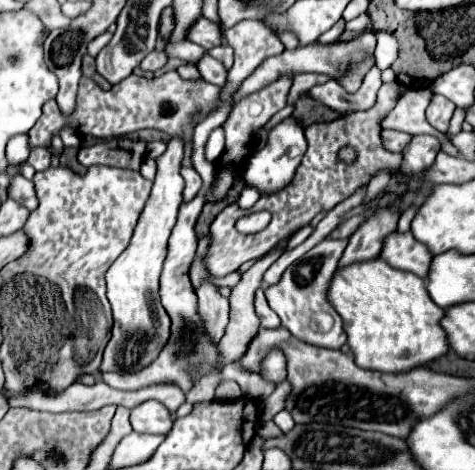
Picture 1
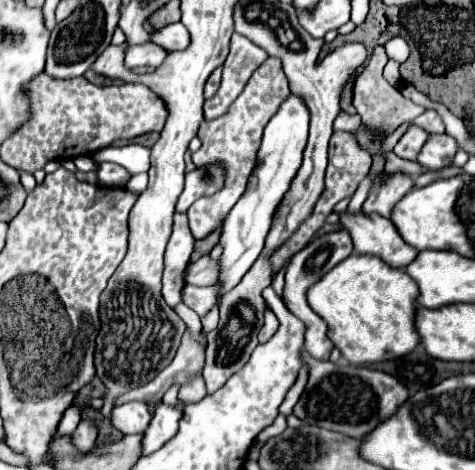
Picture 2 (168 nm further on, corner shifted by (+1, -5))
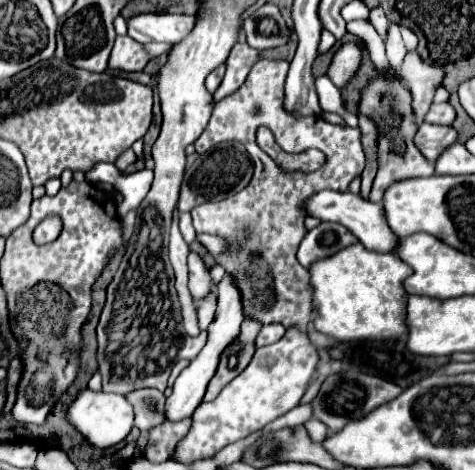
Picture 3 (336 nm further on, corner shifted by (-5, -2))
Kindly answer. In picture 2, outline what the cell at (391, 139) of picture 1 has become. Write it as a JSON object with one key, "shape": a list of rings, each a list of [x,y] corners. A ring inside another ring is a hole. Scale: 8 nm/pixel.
{"shape":[[[412,124],[412,126],[406,130],[406,134],[398,140],[398,144],[394,146],[394,152],[396,152],[398,156],[406,158],[406,160],[416,160],[418,150],[420,150],[422,144],[426,142],[426,138],[428,138],[428,134],[426,134],[424,130],[420,130],[418,126]]]}

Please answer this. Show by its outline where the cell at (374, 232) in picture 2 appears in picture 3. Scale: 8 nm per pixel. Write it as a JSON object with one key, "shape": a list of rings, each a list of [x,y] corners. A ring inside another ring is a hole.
{"shape":[[[318,191],[312,197],[308,197],[304,201],[304,211],[310,217],[316,217],[320,221],[334,221],[334,223],[342,223],[348,231],[352,231],[356,235],[356,239],[372,251],[390,251],[392,253],[392,243],[396,243],[396,237],[392,235],[392,231],[386,227],[384,223],[384,213],[382,207],[378,203],[366,201],[360,195],[354,195],[350,191],[340,193],[340,191]]]}

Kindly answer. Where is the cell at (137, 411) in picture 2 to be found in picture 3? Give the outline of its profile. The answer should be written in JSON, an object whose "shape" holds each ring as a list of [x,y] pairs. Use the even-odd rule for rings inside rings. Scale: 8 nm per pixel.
{"shape":[[[82,389],[76,393],[74,401],[68,405],[66,411],[66,421],[96,449],[110,449],[118,445],[120,441],[126,439],[130,429],[134,427],[134,415],[132,415],[132,405],[124,399],[124,395],[118,393],[104,393],[104,391],[92,391],[92,389]]]}

